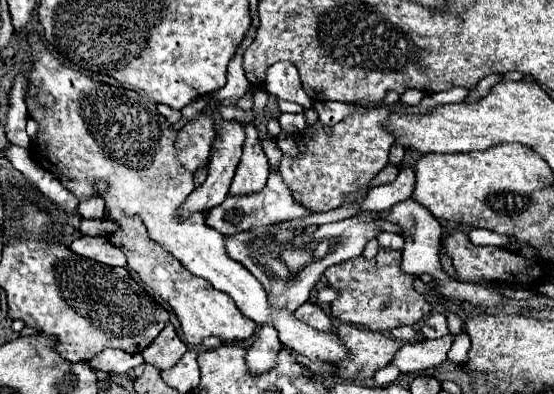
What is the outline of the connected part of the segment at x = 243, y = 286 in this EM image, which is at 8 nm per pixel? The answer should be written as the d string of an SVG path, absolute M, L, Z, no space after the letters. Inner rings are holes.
M25 28L25 40L31 48L29 70L25 72L25 104L29 116L39 124L37 138L31 140L29 152L47 172L77 196L77 200L101 196L105 200L103 220L117 222L121 216L139 216L153 242L173 254L173 258L177 258L191 274L201 276L211 282L213 288L227 292L247 318L257 324L273 324L279 330L283 346L313 362L335 364L349 356L347 346L335 332L315 330L305 322L299 322L291 312L271 308L261 282L243 264L237 264L237 260L227 256L225 238L205 226L203 214L193 214L189 220L177 220L177 208L195 188L195 182L193 174L175 156L175 138L177 132L205 108L203 98L181 108L181 120L169 124L145 92L101 82L63 66L51 52L47 52L35 28ZM31 88L49 92L55 98L55 106L43 108L37 102L31 104ZM99 180L107 184L103 192L95 190L95 182Z

